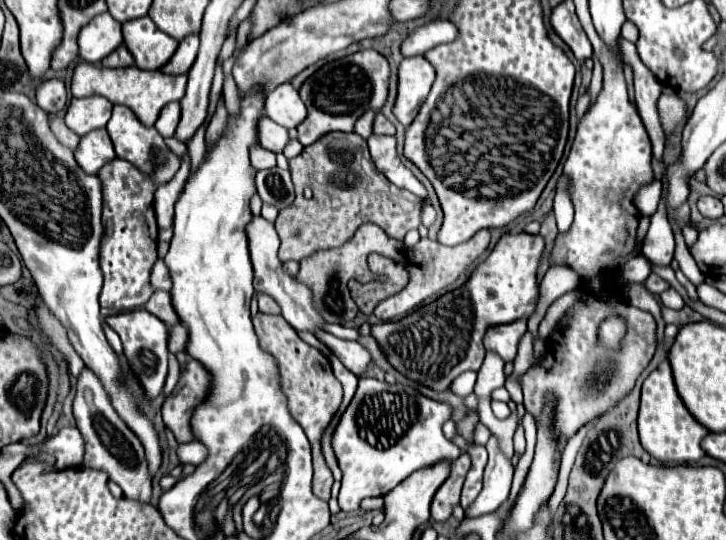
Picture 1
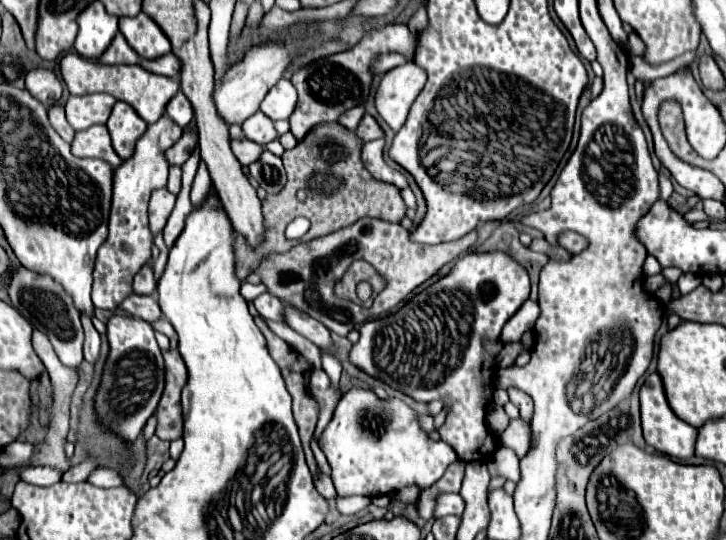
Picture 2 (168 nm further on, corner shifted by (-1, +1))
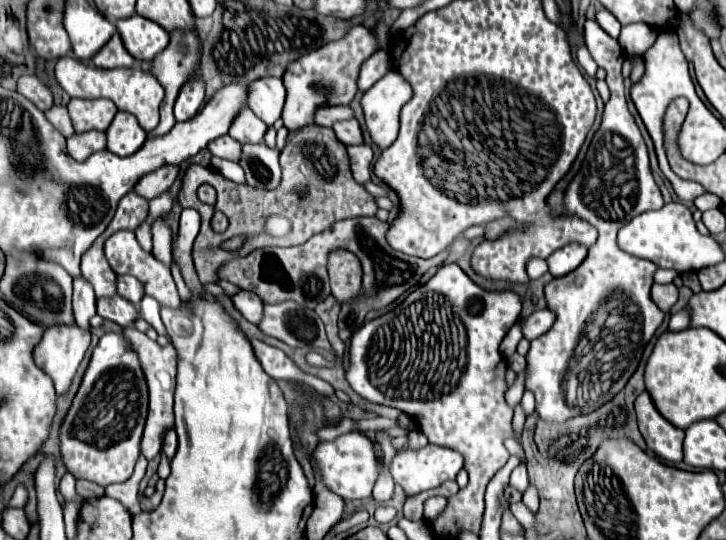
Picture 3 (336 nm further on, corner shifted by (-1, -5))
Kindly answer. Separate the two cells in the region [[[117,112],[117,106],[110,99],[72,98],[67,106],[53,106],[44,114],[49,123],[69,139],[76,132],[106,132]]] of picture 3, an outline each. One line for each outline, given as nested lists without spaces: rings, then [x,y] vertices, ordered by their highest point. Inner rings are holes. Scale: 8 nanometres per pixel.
[[[70,99],[67,110],[74,131],[83,133],[96,130],[106,132],[118,112],[117,106],[110,99]]]
[[[53,106],[48,111],[44,111],[45,117],[57,131],[69,139],[76,133],[69,117],[67,106]]]

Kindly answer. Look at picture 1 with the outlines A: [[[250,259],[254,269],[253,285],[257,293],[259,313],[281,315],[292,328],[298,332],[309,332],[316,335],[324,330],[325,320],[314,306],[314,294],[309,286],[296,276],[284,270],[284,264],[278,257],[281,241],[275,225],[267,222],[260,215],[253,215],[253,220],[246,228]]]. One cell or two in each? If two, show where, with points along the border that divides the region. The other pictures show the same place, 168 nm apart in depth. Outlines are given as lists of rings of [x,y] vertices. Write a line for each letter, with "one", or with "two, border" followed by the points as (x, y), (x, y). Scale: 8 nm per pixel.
A: two, border (257, 293), (267, 293), (279, 306), (281, 314)

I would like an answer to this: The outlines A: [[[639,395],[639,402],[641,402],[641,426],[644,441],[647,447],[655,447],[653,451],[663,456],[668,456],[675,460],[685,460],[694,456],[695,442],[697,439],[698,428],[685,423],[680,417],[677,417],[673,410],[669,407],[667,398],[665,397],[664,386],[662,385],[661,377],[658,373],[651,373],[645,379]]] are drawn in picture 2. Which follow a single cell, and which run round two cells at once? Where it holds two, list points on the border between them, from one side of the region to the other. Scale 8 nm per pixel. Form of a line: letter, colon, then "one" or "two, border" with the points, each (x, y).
A: one

